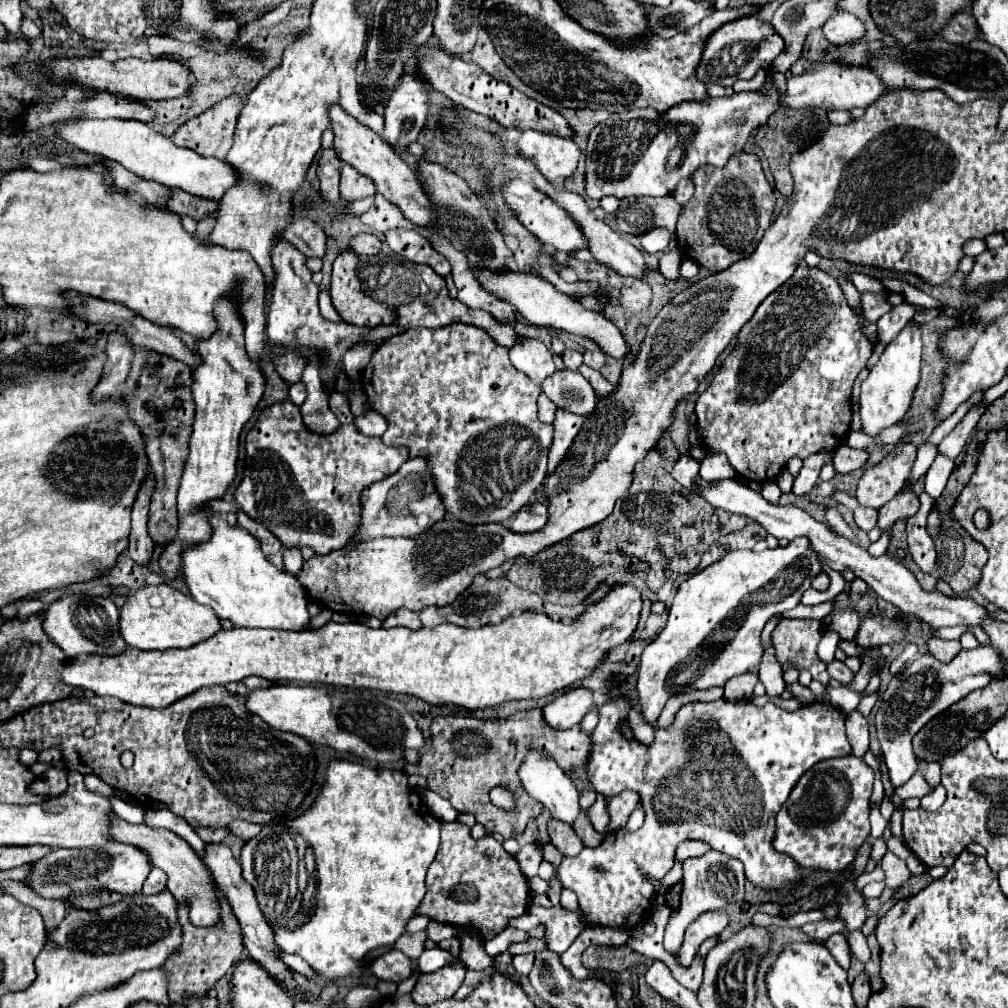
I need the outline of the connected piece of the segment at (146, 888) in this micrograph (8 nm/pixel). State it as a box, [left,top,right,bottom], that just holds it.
[143,869,167,895]

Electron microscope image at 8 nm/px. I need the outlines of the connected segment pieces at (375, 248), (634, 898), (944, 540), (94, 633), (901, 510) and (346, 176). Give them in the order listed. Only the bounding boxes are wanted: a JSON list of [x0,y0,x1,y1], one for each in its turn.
[[349,233,381,255],[557,695,851,929],[935,517,987,595],[43,595,129,657],[877,485,919,531],[341,163,375,201]]

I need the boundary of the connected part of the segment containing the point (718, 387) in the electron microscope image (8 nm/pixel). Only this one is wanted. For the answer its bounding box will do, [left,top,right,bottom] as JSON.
[695,265,871,481]

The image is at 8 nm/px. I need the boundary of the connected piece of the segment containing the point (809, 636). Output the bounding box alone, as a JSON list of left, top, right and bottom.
[773,619,829,687]

